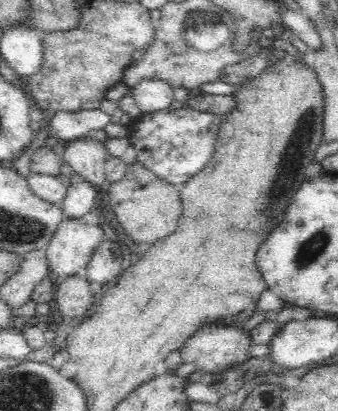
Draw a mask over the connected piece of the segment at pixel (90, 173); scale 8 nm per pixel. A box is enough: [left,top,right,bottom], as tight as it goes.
[64,137,108,189]

